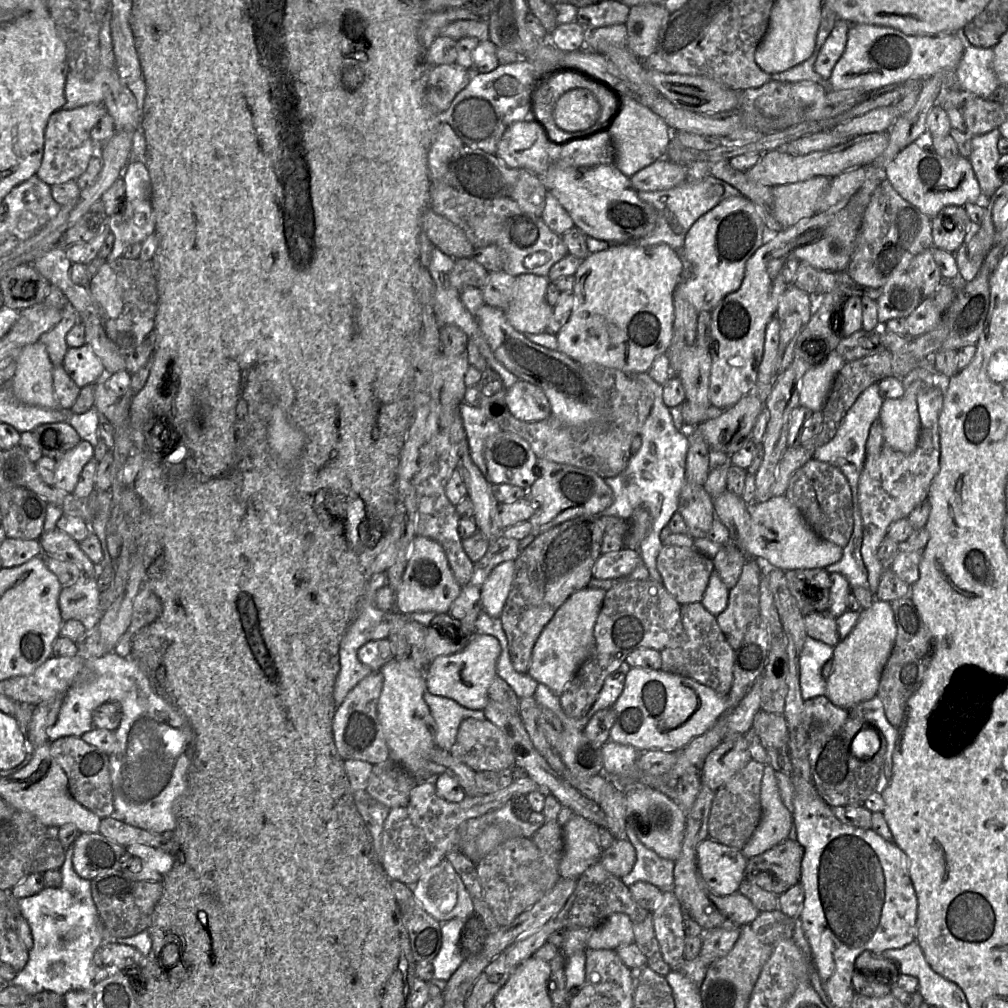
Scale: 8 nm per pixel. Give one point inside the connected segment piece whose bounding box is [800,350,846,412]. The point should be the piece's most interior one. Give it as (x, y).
(816, 383)

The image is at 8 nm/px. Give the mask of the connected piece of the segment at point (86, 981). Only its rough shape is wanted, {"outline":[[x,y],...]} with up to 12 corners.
{"outline":[[66,848],[59,887],[18,899],[33,937],[8,986],[87,990],[110,936]]}

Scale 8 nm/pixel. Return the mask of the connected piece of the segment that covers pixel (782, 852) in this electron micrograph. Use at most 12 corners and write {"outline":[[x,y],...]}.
{"outline":[[785,840],[747,860],[745,880],[780,895],[800,881],[804,849]]}

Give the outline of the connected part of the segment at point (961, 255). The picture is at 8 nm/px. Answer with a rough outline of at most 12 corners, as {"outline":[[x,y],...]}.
{"outline":[[972,222],[954,253],[966,282],[976,277],[988,253],[985,231]]}

